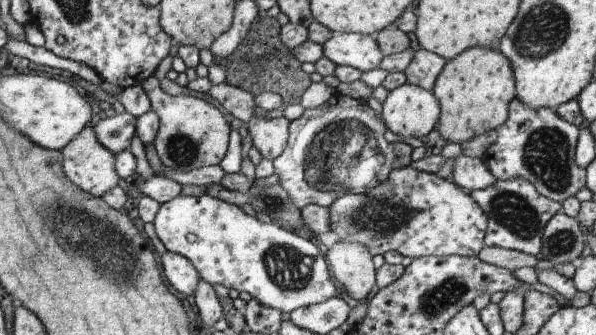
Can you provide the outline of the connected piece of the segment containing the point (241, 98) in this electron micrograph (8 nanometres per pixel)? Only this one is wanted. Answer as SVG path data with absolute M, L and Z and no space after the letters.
M225 83L212 85L209 95L223 105L225 111L229 111L233 117L249 123L249 119L255 114L257 106L254 96L244 89Z

